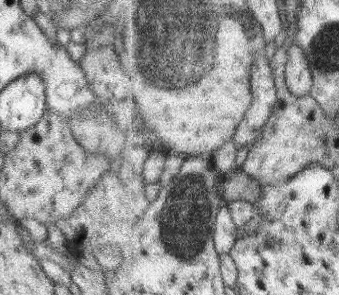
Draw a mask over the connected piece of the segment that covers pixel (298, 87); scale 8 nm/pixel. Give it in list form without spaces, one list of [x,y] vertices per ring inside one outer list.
[[[295,42],[290,48],[290,54],[287,68],[288,84],[297,95],[309,95],[315,87],[315,74],[306,49]]]

